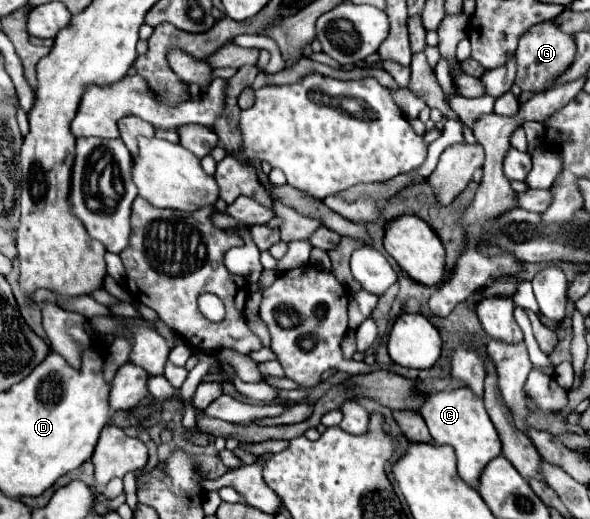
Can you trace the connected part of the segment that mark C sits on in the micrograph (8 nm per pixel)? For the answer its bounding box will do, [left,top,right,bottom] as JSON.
[420,388,502,488]

